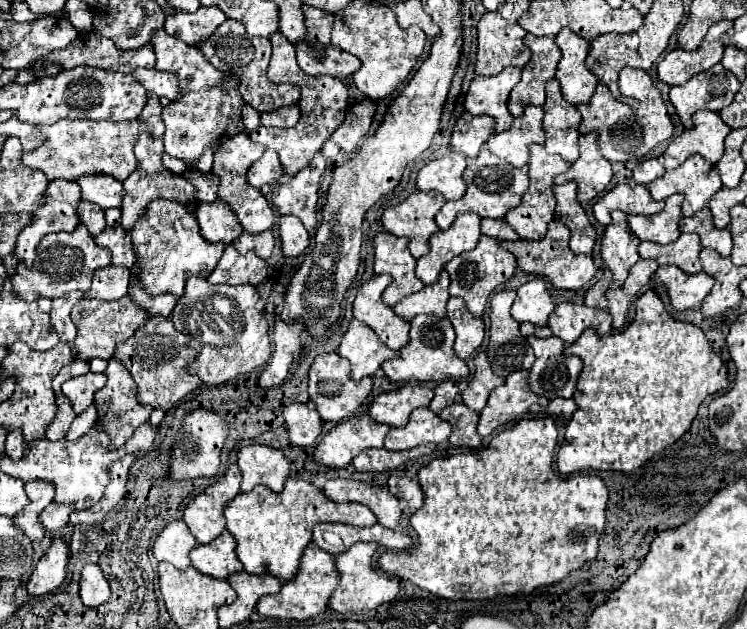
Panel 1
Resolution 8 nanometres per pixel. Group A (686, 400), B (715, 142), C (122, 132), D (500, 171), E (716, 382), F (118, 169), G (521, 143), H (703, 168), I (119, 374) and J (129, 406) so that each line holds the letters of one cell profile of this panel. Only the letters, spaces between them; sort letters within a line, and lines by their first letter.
A E
B
C F
D
G
H
I J

